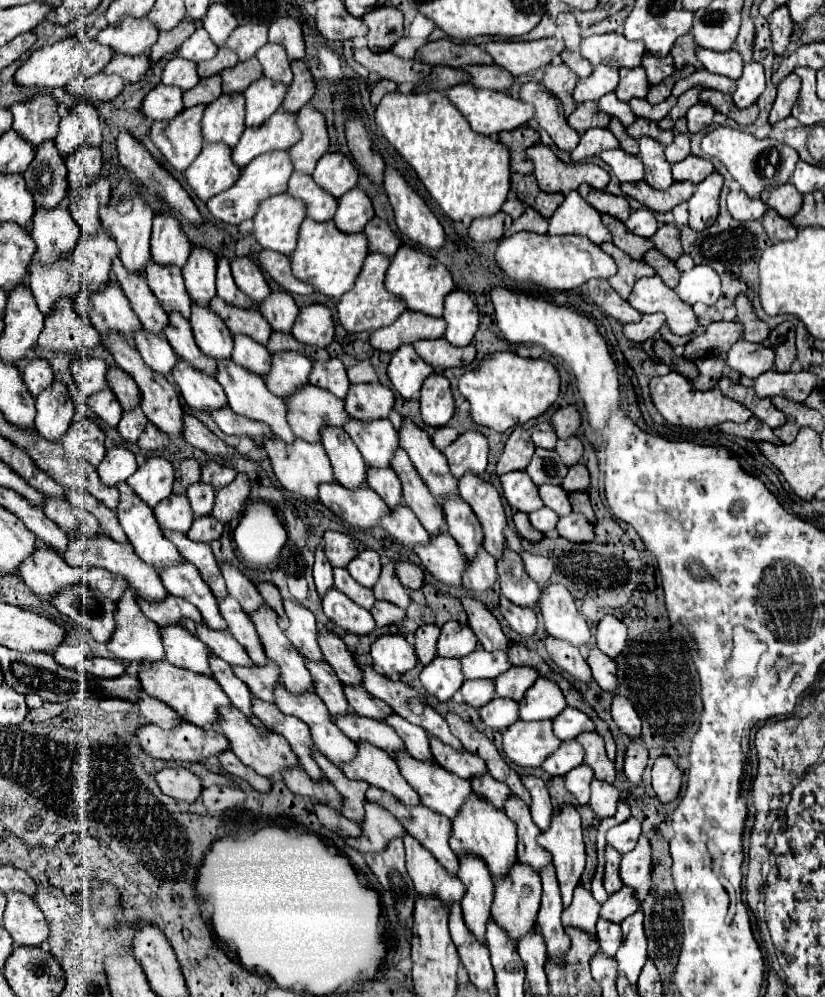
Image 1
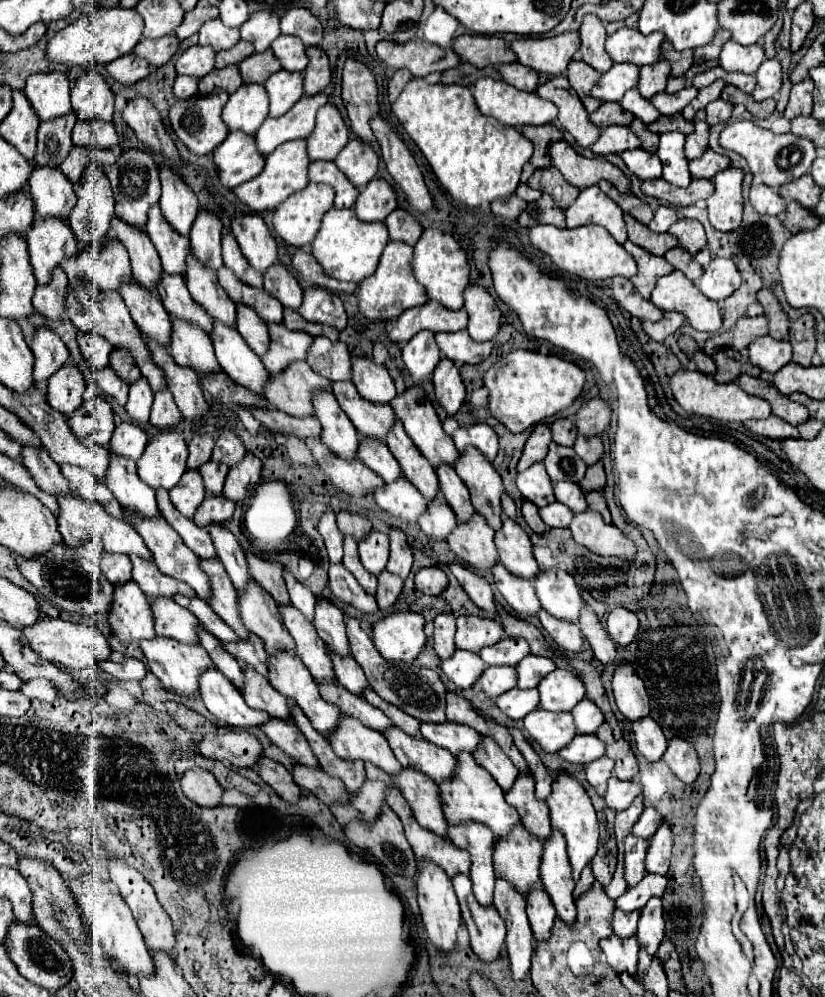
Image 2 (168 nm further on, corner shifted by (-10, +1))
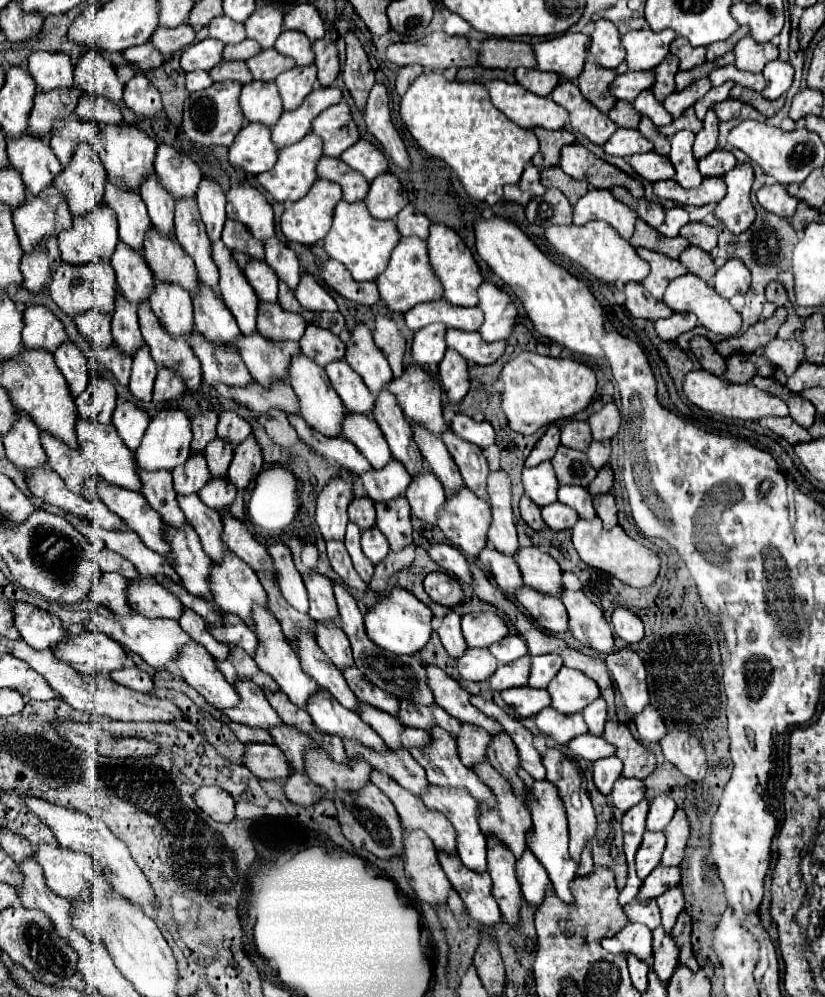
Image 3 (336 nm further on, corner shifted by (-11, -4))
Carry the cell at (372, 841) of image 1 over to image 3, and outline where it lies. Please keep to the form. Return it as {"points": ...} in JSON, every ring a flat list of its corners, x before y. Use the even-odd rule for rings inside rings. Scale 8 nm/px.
{"points":[[322,746,304,750,304,772,308,778,334,794,334,788,356,792,370,780,370,764,362,758,334,762],[308,750,308,752,306,752]]}

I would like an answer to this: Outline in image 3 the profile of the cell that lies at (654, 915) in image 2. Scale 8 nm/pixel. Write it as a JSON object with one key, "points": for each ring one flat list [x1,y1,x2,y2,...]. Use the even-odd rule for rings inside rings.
{"points":[[680,884,666,890,662,896,656,898,656,902,658,902,660,912,662,912,662,926,664,926,666,932,670,932,674,928,674,924,676,924,678,914,684,908,684,892,682,892]]}

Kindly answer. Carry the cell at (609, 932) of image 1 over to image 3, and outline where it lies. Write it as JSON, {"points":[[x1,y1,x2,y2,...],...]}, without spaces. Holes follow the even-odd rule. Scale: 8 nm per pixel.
{"points":[[632,900,632,904,624,906,628,912,628,920,630,922,640,922,646,924,650,930,654,930,662,918,660,918,660,908,656,904,656,900]]}

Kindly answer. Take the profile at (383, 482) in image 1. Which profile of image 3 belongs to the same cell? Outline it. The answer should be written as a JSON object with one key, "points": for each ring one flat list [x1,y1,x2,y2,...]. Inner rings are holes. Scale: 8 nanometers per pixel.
{"points":[[346,412,342,422,342,434,350,442,354,442,354,446,368,458,374,468,382,468,392,458,386,438,374,418,356,412]]}

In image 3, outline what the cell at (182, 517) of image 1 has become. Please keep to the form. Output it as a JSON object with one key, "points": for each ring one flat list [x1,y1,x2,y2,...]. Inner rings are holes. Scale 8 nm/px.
{"points":[[192,452,186,464,172,470,172,476,178,494,196,494,210,478,204,452]]}

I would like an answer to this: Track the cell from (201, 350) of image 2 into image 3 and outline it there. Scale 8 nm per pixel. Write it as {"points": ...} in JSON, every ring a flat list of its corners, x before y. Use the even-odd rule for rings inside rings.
{"points":[[156,280,152,288,150,304,152,304,154,314,160,318,162,326,170,334,182,336,194,330,192,298,178,284]]}

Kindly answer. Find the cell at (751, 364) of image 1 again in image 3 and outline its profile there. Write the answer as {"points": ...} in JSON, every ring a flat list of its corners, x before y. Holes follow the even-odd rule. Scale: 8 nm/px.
{"points":[[774,338,766,344,764,356,784,370,786,376,792,376,798,364,804,360,804,344,800,340,780,340]]}

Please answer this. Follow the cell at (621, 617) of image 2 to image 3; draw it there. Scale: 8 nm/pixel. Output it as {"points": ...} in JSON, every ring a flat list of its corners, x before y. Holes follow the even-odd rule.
{"points":[[616,608,612,614,612,624,616,634,626,642,626,644,636,644,640,638,644,638,644,626,642,620,626,610,626,608]]}

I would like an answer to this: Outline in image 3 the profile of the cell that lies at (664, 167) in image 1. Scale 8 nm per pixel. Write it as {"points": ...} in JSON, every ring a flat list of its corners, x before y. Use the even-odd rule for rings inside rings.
{"points":[[680,130,672,136,672,152,670,160,676,168,676,182,682,188,698,188,702,182,702,174,698,170,698,160,692,154,694,144,694,132]]}

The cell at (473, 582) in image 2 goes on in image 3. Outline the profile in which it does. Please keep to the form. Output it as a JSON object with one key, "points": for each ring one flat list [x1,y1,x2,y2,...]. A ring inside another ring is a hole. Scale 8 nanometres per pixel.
{"points":[[438,542,438,544,432,544,428,548,428,554,440,568,454,574,462,582,472,584,472,576,470,576,470,570,468,570,468,560,456,546,450,546,446,542]]}

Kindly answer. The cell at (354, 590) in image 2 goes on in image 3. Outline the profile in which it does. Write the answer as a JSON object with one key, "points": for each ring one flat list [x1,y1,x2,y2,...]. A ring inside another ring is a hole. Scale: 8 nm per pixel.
{"points":[[328,540,326,542,326,548,328,548,328,558,330,558,330,564,334,568,334,572,342,578,342,582,350,588,356,588,356,590,366,590,366,582,360,580,358,572,354,570,352,566,352,560,348,556,348,550,344,548,344,542,340,540]]}

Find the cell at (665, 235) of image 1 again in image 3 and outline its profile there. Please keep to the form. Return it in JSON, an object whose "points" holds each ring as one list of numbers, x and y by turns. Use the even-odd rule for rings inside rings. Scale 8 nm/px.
{"points":[[688,222,684,228,680,228,680,236,688,238,690,244,700,246,706,252,710,252,718,242,718,230,702,222]]}

